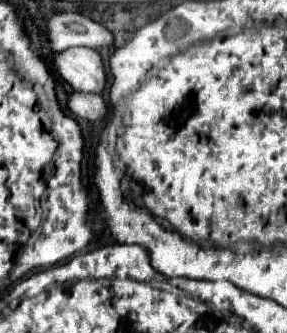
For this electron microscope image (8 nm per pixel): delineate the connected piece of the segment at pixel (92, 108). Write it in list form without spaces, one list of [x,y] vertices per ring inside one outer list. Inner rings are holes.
[[[82,93],[70,95],[68,109],[72,111],[74,117],[88,119],[88,121],[102,121],[108,111],[102,95],[82,95]]]

